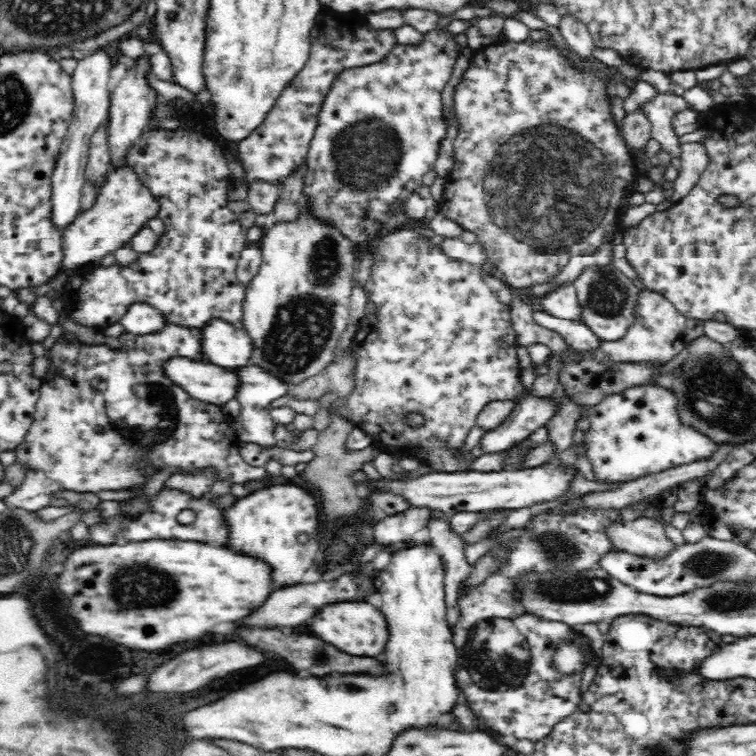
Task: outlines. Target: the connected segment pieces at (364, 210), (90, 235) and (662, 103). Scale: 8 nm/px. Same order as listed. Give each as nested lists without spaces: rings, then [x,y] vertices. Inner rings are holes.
[[[437,29],[434,31],[430,31],[423,34],[423,39],[416,43],[415,46],[412,45],[398,45],[393,48],[392,52],[390,52],[390,56],[386,58],[386,60],[382,60],[382,62],[378,63],[372,63],[366,66],[360,66],[360,67],[354,67],[354,68],[346,68],[343,69],[343,72],[339,74],[338,77],[336,77],[336,80],[332,82],[332,88],[330,88],[330,92],[328,92],[326,98],[324,98],[324,104],[322,111],[319,113],[319,126],[316,128],[316,135],[314,136],[314,139],[311,141],[309,154],[307,157],[307,161],[305,164],[305,177],[303,178],[303,194],[305,194],[305,198],[307,199],[307,204],[310,206],[310,211],[312,211],[312,215],[316,217],[318,220],[323,220],[323,223],[331,224],[331,227],[338,228],[339,234],[344,234],[348,239],[350,239],[352,242],[370,242],[372,241],[372,238],[380,232],[380,230],[397,230],[398,226],[400,226],[400,222],[404,222],[406,218],[404,216],[398,216],[398,218],[392,218],[392,220],[388,220],[388,216],[386,216],[386,210],[388,210],[388,204],[391,206],[391,214],[394,214],[392,212],[392,200],[394,198],[406,198],[409,194],[416,193],[420,188],[422,188],[422,178],[424,178],[424,174],[432,170],[434,168],[434,162],[437,161],[439,154],[441,154],[441,145],[444,140],[447,139],[448,136],[448,127],[449,127],[449,120],[445,117],[445,107],[444,104],[442,104],[442,93],[444,92],[444,89],[446,86],[448,86],[448,83],[450,82],[452,72],[454,70],[454,64],[456,64],[456,60],[458,60],[458,53],[460,48],[456,46],[456,40],[454,39],[455,35],[450,33],[449,31],[443,31],[441,29]]]
[[[130,165],[112,170],[98,191],[98,202],[86,212],[80,212],[74,222],[63,230],[61,266],[80,270],[82,264],[96,265],[104,256],[130,245],[132,237],[147,228],[148,223],[159,216],[159,210],[154,195],[148,187],[143,186],[143,182]]]
[[[659,94],[652,102],[645,104],[648,118],[652,121],[652,137],[662,145],[671,157],[680,158],[682,142],[672,126],[676,114],[693,109],[683,96]]]

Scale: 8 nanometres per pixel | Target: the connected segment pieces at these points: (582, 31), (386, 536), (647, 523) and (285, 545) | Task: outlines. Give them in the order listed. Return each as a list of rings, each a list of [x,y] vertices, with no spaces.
[[[561,15],[557,27],[562,40],[566,42],[574,54],[580,55],[582,58],[592,57],[596,48],[595,41],[587,26],[581,20],[570,15]]]
[[[412,506],[410,510],[388,515],[372,527],[372,536],[380,546],[394,546],[399,542],[412,541],[416,532],[425,528],[425,522],[431,516],[427,508]]]
[[[640,517],[631,521],[612,522],[606,533],[616,550],[647,558],[662,558],[674,546],[654,519]]]
[[[280,484],[258,490],[242,498],[226,512],[226,520],[232,526],[232,530],[227,532],[232,548],[246,556],[264,558],[268,564],[272,564],[274,582],[278,584],[298,584],[304,572],[320,556],[322,548],[318,544],[318,532],[314,532],[314,528],[317,530],[319,526],[318,502],[315,502],[314,495],[296,484]]]

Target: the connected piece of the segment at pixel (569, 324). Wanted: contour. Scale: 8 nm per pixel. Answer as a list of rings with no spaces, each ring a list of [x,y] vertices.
[[[545,311],[533,312],[533,317],[538,324],[542,325],[542,328],[560,332],[564,340],[578,352],[586,354],[586,352],[594,352],[600,348],[602,340],[584,322],[554,318]]]

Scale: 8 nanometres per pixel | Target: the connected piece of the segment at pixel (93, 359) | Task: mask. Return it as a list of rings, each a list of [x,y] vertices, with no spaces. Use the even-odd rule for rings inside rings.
[[[166,322],[165,327],[150,334],[138,336],[124,331],[117,336],[121,342],[118,349],[113,349],[106,344],[99,344],[98,346],[56,346],[52,350],[48,350],[48,354],[52,356],[52,366],[48,370],[48,374],[44,375],[44,384],[39,386],[39,399],[36,403],[36,414],[32,416],[30,430],[26,433],[24,440],[15,449],[17,452],[17,460],[19,464],[25,464],[25,476],[22,484],[15,488],[15,491],[6,497],[1,498],[4,503],[17,505],[18,508],[25,508],[26,512],[38,512],[41,508],[46,508],[50,504],[50,494],[58,492],[58,490],[76,490],[76,492],[96,492],[96,490],[128,490],[136,486],[146,484],[145,476],[139,474],[138,467],[146,467],[152,465],[154,469],[161,470],[166,466],[174,466],[178,468],[179,472],[190,472],[200,470],[203,468],[218,469],[218,478],[228,479],[233,484],[243,484],[249,480],[258,480],[264,478],[267,471],[261,467],[252,467],[248,465],[238,453],[238,445],[241,441],[236,432],[232,429],[232,416],[224,410],[223,406],[205,403],[190,396],[180,385],[174,383],[163,366],[167,361],[176,358],[186,358],[190,361],[202,361],[204,352],[202,352],[201,330],[199,328],[185,327],[179,324]]]

